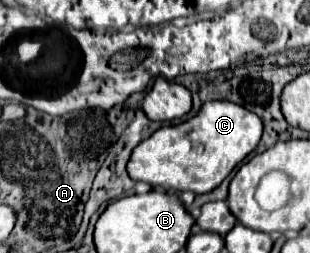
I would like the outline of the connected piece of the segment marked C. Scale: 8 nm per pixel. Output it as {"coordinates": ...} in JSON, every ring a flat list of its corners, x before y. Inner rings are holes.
{"coordinates":[[217,100,205,102,197,116,177,126,163,126,153,136,143,140,131,154,127,172,135,182,149,184,151,190,163,190,179,194,191,190,205,194,215,190,233,168,249,156,263,136,263,122,255,112,241,108,239,104],[193,138,199,140,193,144]]}

